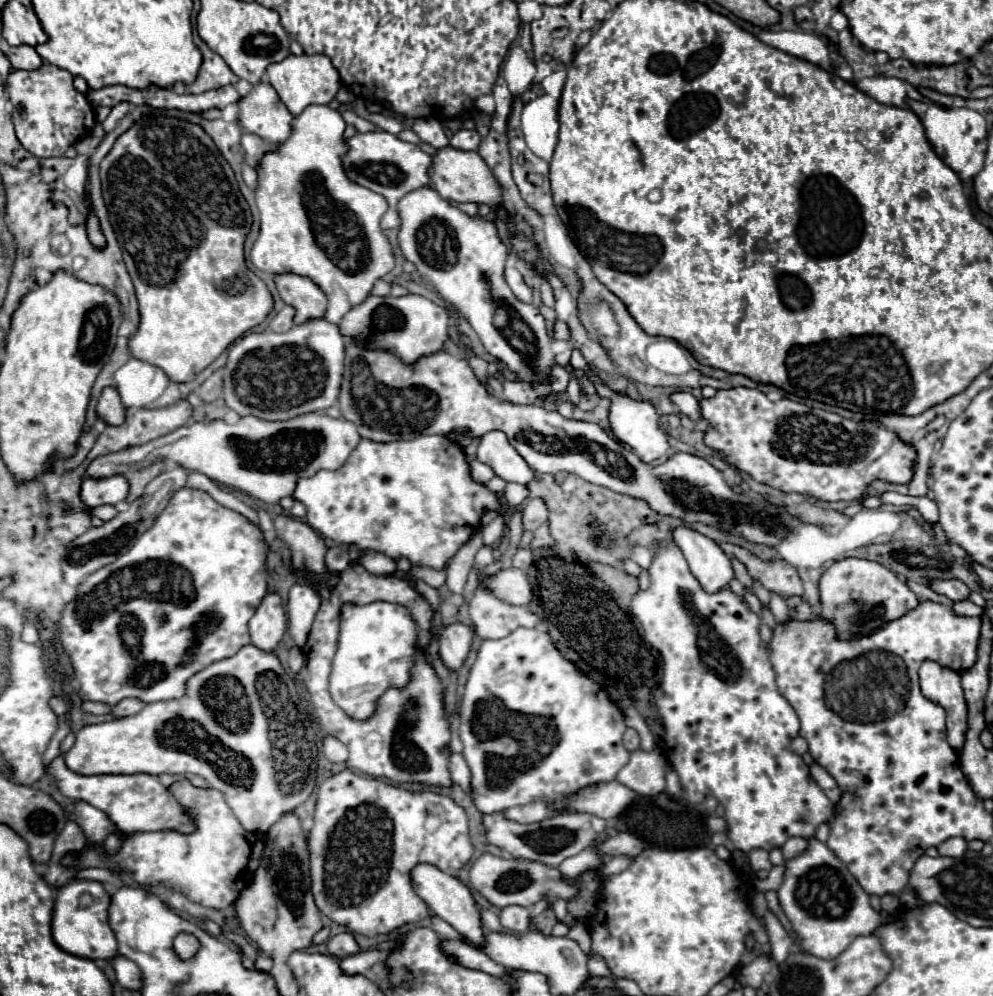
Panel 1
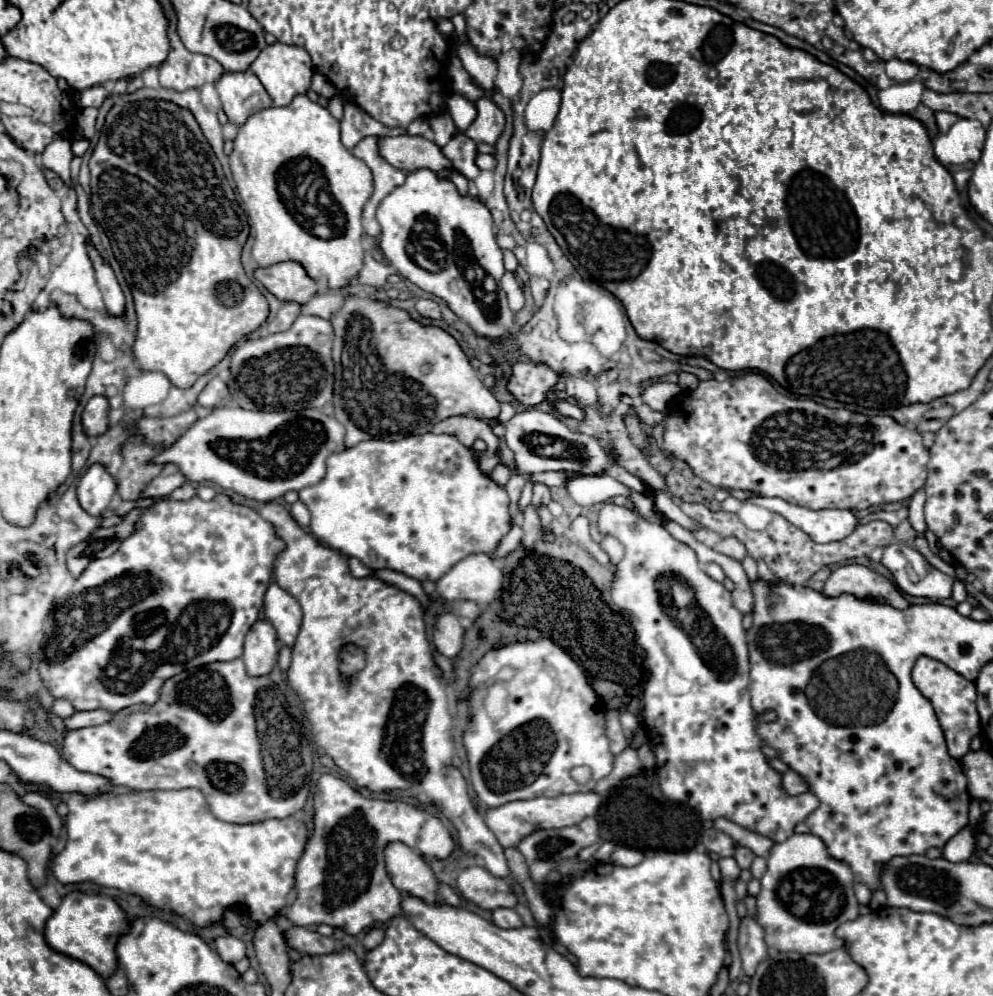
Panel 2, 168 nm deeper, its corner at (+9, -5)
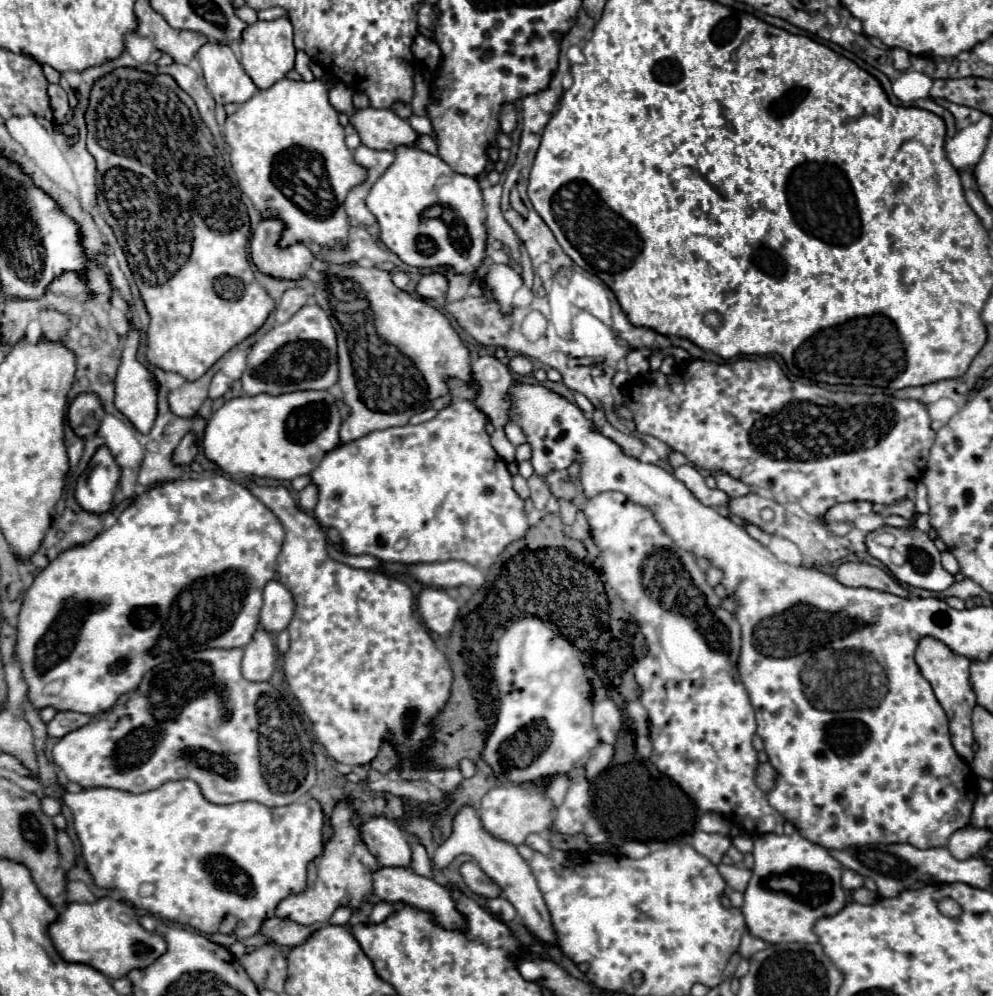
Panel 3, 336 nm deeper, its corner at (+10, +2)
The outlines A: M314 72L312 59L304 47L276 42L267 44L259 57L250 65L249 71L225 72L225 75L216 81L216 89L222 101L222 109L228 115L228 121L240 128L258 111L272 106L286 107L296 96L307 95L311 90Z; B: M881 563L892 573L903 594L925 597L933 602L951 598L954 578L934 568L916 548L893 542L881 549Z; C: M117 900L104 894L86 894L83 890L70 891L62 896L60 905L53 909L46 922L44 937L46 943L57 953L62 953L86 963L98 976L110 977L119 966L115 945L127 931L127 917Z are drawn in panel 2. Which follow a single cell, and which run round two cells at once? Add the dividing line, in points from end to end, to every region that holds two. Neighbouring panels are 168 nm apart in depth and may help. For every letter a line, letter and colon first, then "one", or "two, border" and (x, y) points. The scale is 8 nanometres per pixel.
A: two, border (249, 71), (262, 85), (271, 98), (273, 105)
B: one
C: one

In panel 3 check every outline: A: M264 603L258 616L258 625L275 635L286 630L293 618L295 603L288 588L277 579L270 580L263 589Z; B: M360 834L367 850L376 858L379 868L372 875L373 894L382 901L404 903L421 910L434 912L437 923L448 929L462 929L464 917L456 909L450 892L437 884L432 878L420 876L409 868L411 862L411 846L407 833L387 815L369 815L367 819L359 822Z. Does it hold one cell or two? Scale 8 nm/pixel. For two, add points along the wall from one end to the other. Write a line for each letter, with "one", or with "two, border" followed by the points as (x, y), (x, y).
A: one
B: two, border (380, 865), (394, 866), (408, 867)

